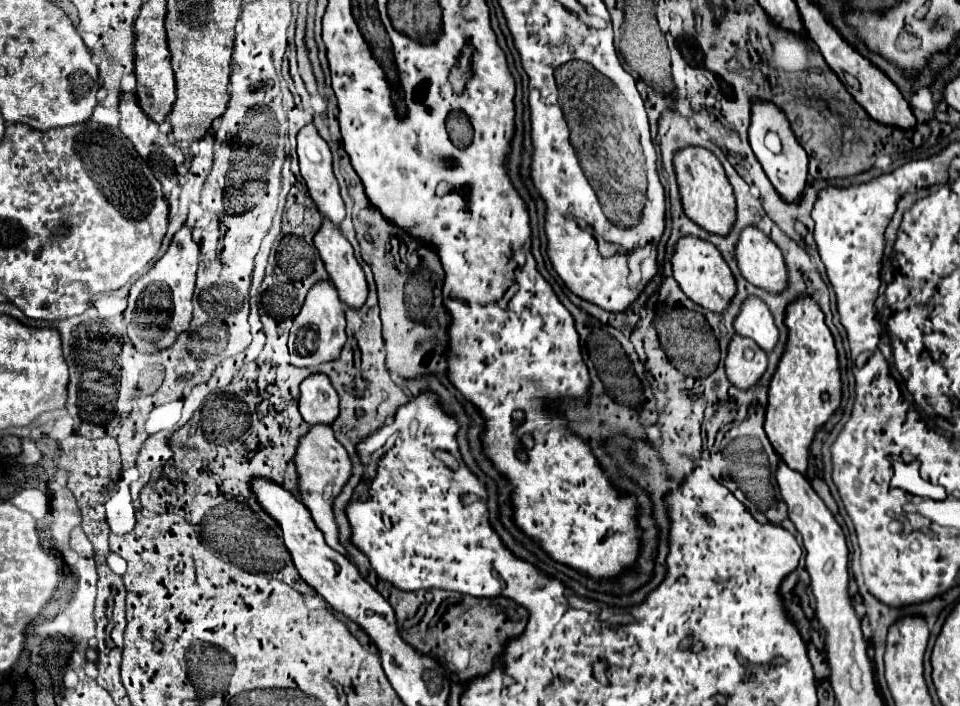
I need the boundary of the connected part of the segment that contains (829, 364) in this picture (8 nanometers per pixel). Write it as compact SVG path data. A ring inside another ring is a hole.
M800 298L788 306L786 352L772 376L764 430L786 466L806 476L810 444L816 432L832 418L842 402L842 380L834 338L814 300ZM828 394L828 400L822 398Z

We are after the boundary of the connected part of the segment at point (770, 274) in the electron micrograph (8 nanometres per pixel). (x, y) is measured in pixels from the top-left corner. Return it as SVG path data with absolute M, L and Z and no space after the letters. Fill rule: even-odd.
M744 228L736 244L738 268L742 276L770 294L780 294L788 286L788 270L782 252L758 228Z

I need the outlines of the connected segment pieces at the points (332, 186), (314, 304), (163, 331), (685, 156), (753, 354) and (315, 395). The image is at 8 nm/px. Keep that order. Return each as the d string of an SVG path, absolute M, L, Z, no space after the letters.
M312 124L304 126L300 132L298 132L298 158L300 158L300 174L308 186L308 194L310 198L314 200L318 212L328 218L332 224L340 224L346 216L346 210L344 210L344 202L340 198L340 192L338 192L338 182L336 182L336 176L332 172L332 154L330 154L330 148L328 144L320 138L320 134L316 132L316 128Z
M320 282L306 296L306 302L300 314L294 318L294 326L290 330L290 356L294 366L318 366L324 362L332 362L340 358L342 346L346 344L346 320L344 320L344 304L338 298L338 292L332 282Z
M182 226L174 234L166 254L130 288L124 322L128 340L138 352L154 354L166 350L174 344L178 334L188 330L192 320L192 294L198 270L198 252L200 250L192 240L192 232Z
M684 148L674 158L678 188L686 216L710 234L728 236L736 222L736 198L722 164L706 148Z
M734 336L732 344L728 346L726 374L736 388L748 390L756 386L762 374L766 372L766 366L766 352L760 352L760 348L752 344L752 340L744 340L744 336Z
M312 374L300 384L300 414L308 426L330 426L340 412L340 400L328 376Z

